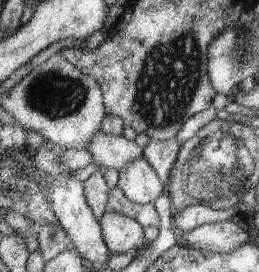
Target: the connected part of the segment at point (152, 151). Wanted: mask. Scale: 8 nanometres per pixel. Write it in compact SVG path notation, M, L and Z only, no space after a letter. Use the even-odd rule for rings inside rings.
M150 139L150 142L142 149L143 157L164 180L165 186L168 184L170 171L176 162L176 157L179 156L181 144L182 142L176 139L165 141Z

